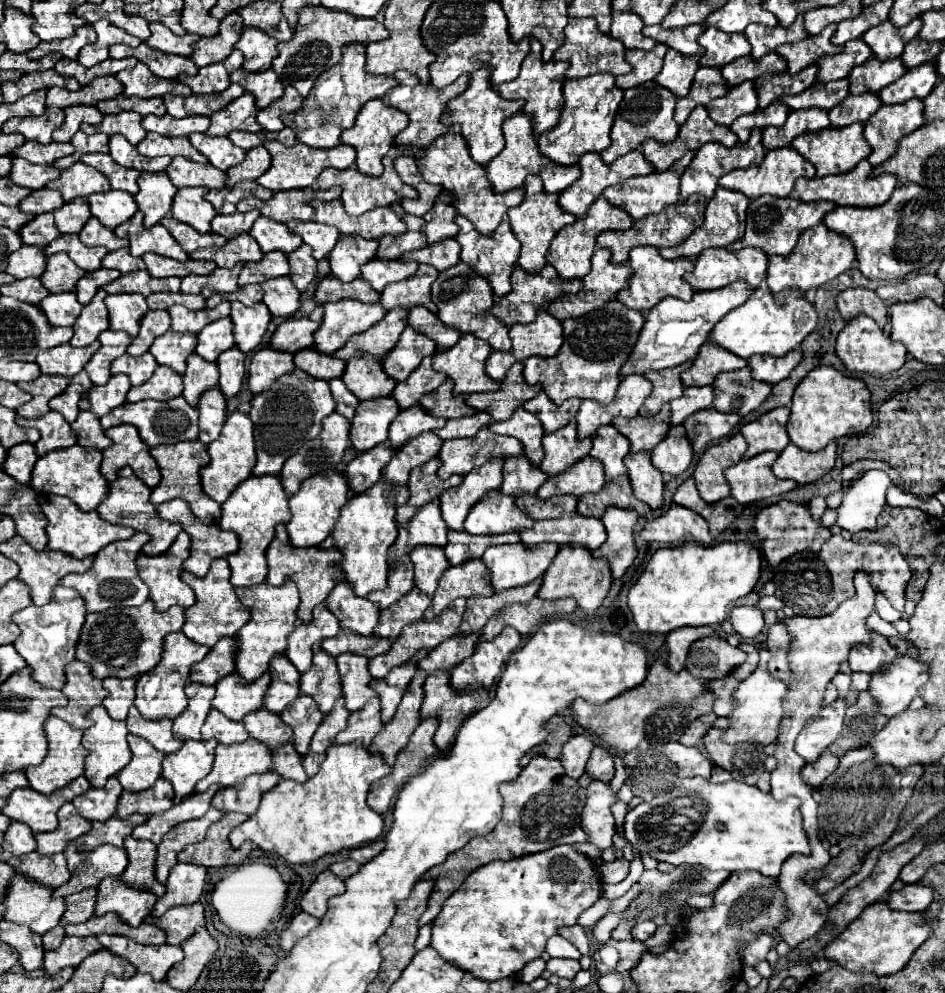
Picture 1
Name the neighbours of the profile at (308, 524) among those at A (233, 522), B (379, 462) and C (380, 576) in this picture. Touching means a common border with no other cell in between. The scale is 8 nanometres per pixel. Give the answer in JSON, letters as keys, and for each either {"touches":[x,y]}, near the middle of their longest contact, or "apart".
{"A":{"touches":[289,509]},"B":{"touches":[347,481]},"C":{"touches":[337,518]}}

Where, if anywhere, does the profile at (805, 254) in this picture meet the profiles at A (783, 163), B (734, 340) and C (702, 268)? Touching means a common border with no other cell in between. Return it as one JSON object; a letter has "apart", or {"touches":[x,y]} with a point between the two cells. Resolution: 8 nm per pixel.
{"A":"apart","B":{"touches":[786,288]},"C":{"touches":[767,266]}}

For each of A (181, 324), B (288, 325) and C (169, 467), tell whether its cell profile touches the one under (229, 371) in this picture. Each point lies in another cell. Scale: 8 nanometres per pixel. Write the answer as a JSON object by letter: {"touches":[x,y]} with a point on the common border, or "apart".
{"A":"apart","B":"apart","C":"apart"}

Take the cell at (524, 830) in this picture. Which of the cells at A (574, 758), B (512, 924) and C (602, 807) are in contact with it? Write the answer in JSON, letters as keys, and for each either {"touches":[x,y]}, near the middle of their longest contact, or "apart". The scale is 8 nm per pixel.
{"A":{"touches":[564,770]},"B":{"touches":[494,861]},"C":{"touches":[580,817]}}

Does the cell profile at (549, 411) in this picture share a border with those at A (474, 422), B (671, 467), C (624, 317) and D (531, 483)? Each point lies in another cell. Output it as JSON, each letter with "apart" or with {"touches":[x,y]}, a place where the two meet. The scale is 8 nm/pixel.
{"A":"apart","B":"apart","C":{"touches":[554,401]},"D":"apart"}

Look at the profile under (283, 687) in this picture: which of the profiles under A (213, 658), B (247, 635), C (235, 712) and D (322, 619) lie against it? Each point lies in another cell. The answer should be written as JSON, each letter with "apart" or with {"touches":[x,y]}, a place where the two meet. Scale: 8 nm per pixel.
{"A":"apart","B":{"touches":[273,657]},"C":{"touches":[267,688]},"D":{"touches":[292,663]}}

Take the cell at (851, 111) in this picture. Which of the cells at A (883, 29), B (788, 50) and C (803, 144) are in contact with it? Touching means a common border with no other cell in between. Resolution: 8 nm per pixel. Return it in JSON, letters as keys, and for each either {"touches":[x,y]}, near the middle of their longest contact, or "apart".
{"A":"apart","B":"apart","C":{"touches":[847,125]}}

